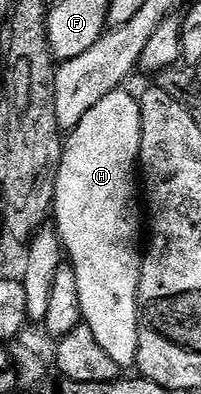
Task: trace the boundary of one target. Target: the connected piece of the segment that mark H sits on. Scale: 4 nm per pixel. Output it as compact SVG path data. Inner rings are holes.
M119 88L104 96L99 104L91 109L81 120L80 124L74 131L69 133L67 140L62 148L62 163L60 164L60 172L56 180L56 196L54 197L53 221L56 223L58 237L62 239L65 253L69 256L74 270L77 272L77 286L80 288L80 302L82 317L85 325L92 328L97 340L103 345L104 350L108 352L112 360L116 362L119 369L130 369L137 363L138 352L140 348L140 328L141 313L138 305L138 294L140 288L140 280L142 279L142 260L144 257L144 206L140 201L140 184L138 178L139 156L140 156L140 136L142 135L142 104L141 101Z

